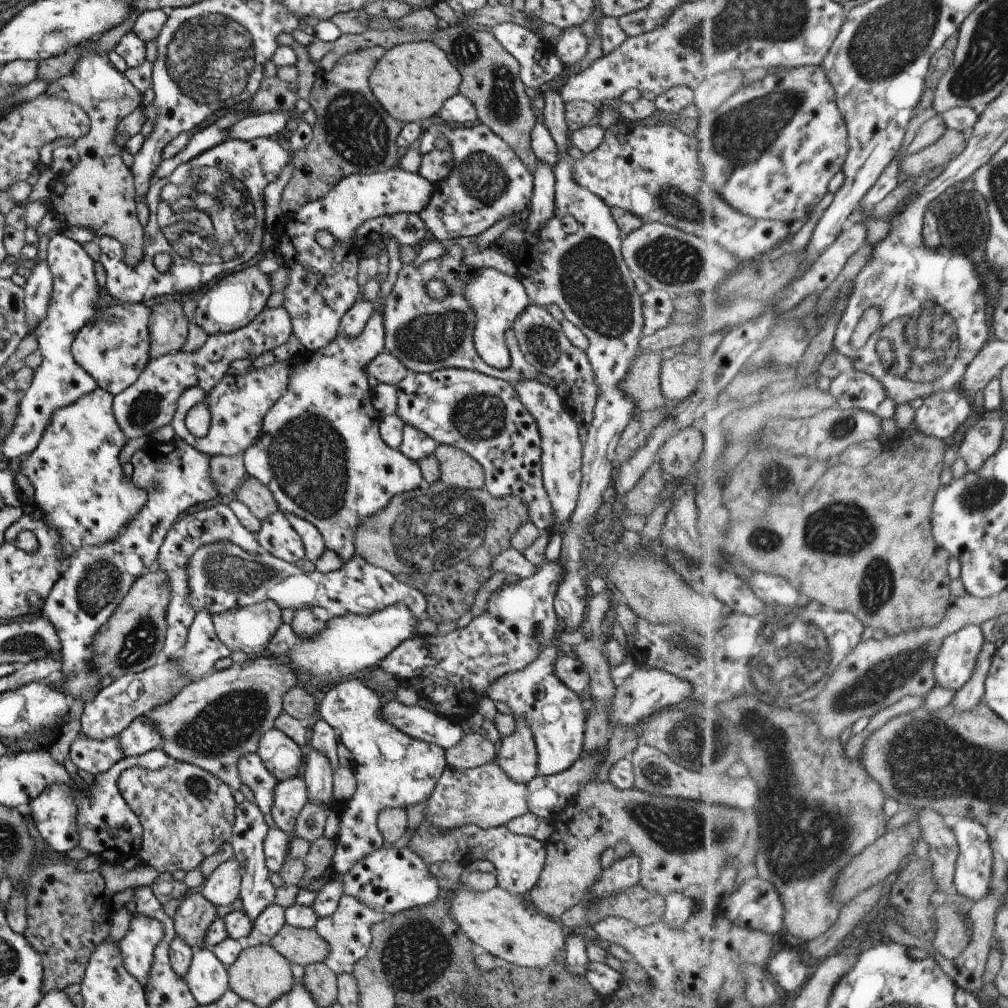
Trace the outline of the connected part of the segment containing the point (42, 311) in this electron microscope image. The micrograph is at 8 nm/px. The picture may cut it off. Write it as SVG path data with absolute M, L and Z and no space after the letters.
M47 261L38 262L31 271L30 276L27 278L26 284L23 286L25 290L25 319L29 326L30 332L28 335L33 334L35 328L45 319L48 312L48 307L53 295L53 276L48 266Z

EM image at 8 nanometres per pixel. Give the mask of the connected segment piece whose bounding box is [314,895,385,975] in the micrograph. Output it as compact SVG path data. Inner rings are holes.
M342 895L340 897L336 912L331 915L320 917L315 924L315 931L325 940L329 946L328 954L323 960L328 968L337 975L340 973L354 973L356 964L368 954L372 944L371 926L380 922L385 917L381 911L368 908L356 897Z

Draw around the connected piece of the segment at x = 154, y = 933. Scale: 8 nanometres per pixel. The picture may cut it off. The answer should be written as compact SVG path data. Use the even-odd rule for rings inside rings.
M132 914L128 932L119 942L124 966L132 976L143 984L147 983L154 962L154 949L163 937L163 924L158 919Z

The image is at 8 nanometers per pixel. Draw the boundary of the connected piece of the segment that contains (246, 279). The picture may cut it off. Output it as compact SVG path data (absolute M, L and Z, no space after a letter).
M258 265L241 267L208 288L202 298L198 298L194 321L208 335L227 333L250 324L266 308L266 302L274 292L269 280L269 274L262 272Z

